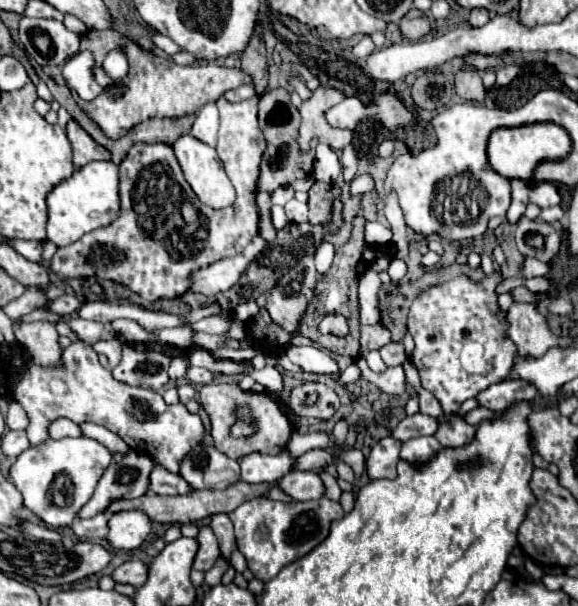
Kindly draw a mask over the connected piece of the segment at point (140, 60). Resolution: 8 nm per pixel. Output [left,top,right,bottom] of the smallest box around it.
[80,31,250,139]

